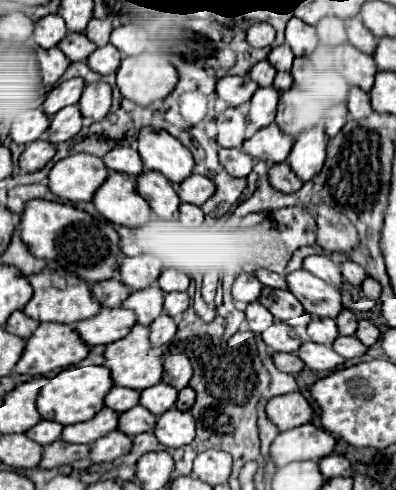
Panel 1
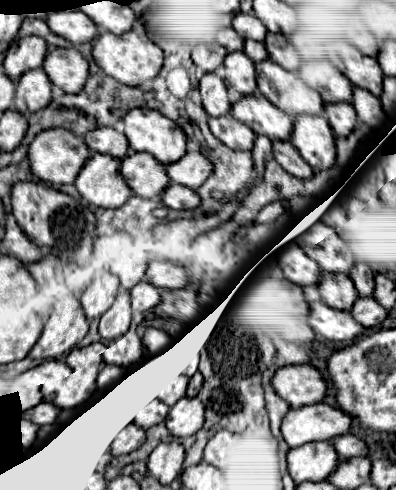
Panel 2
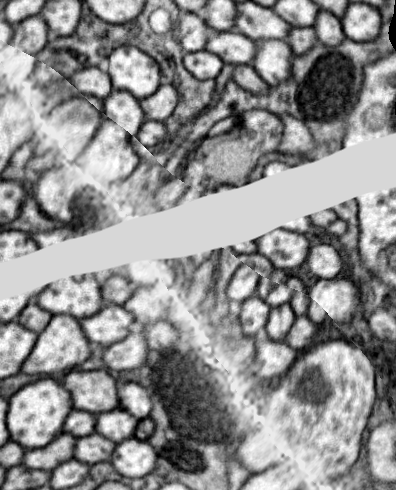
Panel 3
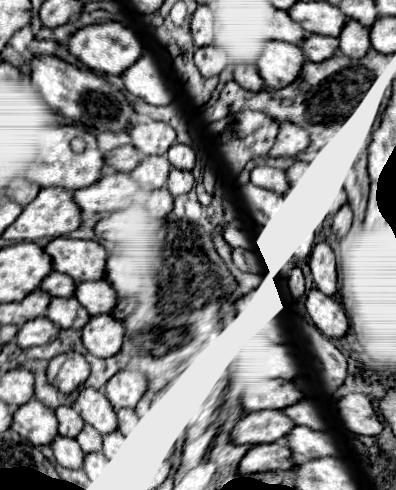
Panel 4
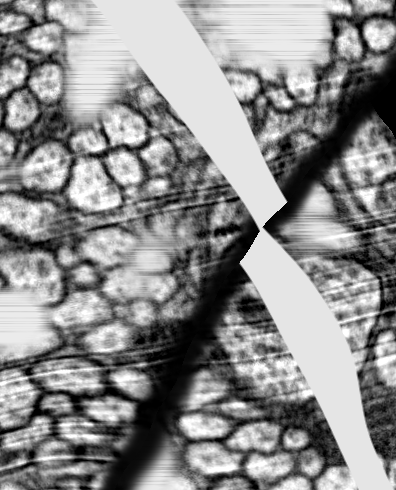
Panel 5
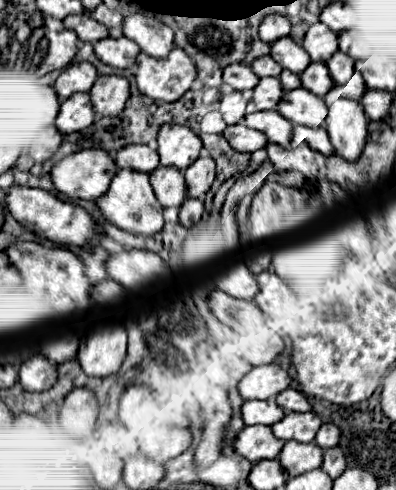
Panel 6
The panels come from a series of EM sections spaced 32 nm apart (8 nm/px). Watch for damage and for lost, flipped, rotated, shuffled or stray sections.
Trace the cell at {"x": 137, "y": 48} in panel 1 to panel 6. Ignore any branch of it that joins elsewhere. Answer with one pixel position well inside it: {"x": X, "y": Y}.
{"x": 156, "y": 40}

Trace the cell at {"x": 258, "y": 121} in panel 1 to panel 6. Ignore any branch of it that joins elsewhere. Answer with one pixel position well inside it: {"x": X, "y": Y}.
{"x": 268, "y": 90}

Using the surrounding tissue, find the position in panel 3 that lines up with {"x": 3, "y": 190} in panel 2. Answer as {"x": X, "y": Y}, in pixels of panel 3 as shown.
{"x": 33, "y": 177}

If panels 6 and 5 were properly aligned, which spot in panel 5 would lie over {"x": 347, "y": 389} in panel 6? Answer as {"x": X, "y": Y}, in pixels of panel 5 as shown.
{"x": 294, "y": 390}

